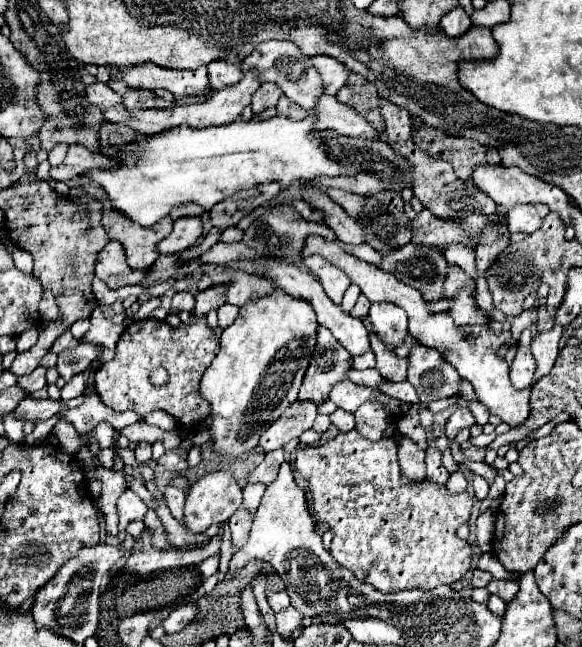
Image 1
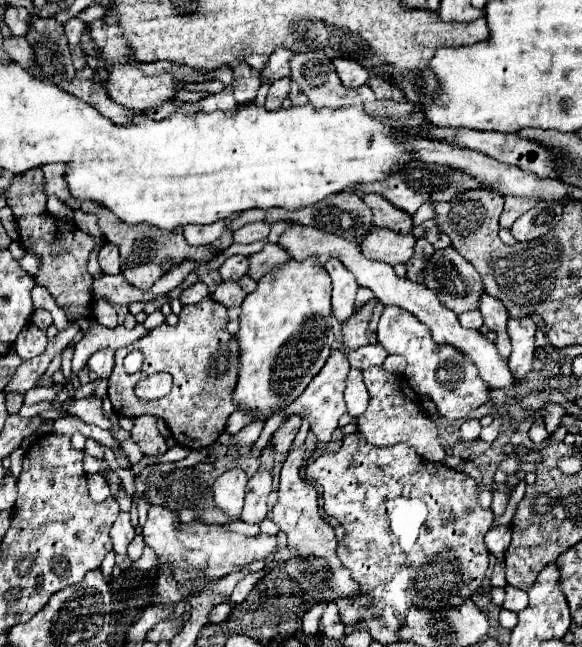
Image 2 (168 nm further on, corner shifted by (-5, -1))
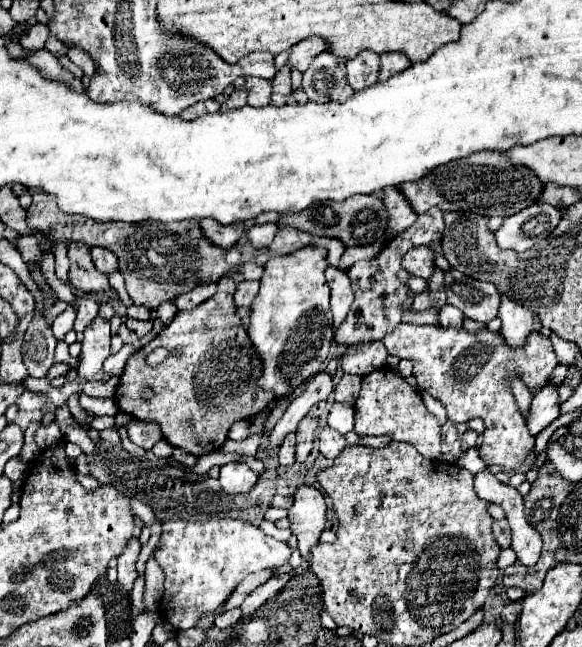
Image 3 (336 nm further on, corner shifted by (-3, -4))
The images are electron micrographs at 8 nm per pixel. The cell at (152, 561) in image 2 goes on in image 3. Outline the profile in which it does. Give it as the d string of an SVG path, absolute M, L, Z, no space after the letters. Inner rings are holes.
M140 575L134 583L134 589L132 589L132 607L142 613L144 611L144 605L142 605L142 597L144 597L144 577Z

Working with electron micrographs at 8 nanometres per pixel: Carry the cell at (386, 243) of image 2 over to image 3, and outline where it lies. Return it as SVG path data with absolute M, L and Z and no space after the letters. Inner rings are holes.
M416 247L414 251L408 251L406 259L404 259L404 267L406 267L406 271L410 271L416 277L430 279L436 269L434 251L430 247Z

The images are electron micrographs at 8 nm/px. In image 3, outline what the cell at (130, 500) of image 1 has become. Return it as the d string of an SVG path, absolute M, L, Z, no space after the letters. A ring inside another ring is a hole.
M208 519L202 523L192 523L192 521L164 521L162 523L162 537L160 537L160 547L156 549L156 559L164 569L166 575L166 593L162 597L162 603L158 609L160 617L170 623L176 631L186 631L190 627L196 627L202 615L216 615L220 607L226 603L226 599L232 595L232 591L242 583L242 579L250 573L262 571L266 567L280 567L290 559L292 549L268 537L260 527L242 521L242 519Z

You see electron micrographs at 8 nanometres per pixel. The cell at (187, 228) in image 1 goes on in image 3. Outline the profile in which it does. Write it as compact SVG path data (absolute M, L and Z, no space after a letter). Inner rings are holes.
M202 219L202 231L204 235L218 247L232 247L244 233L244 223L238 221L238 223L232 223L232 225L220 225L216 223L214 219Z

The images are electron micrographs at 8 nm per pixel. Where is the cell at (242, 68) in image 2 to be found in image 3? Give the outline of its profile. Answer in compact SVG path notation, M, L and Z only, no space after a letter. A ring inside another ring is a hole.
M250 77L246 81L246 91L248 91L248 105L252 107L264 107L270 105L270 95L272 95L272 83L266 79Z

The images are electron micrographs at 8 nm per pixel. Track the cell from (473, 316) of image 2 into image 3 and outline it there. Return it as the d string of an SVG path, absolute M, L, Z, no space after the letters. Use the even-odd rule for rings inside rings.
M446 305L438 313L438 325L440 327L462 327L462 311L454 305Z

